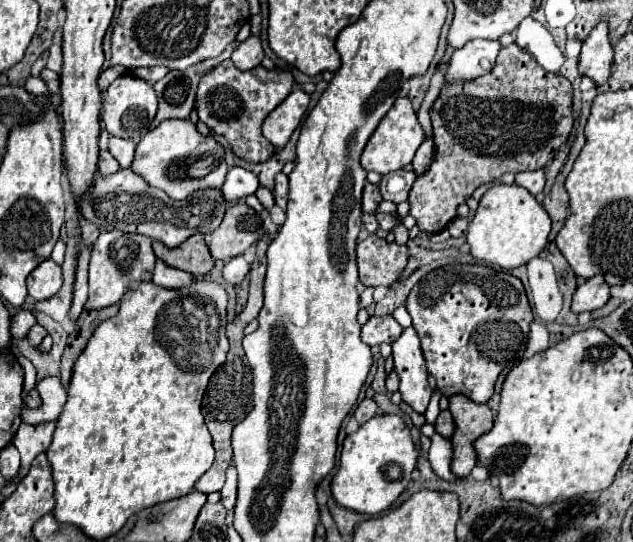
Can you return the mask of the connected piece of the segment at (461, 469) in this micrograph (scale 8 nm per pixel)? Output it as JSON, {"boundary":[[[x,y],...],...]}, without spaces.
{"boundary":[[[462,394],[450,396],[450,412],[456,426],[452,434],[452,472],[460,478],[466,478],[478,462],[478,454],[474,452],[474,440],[478,440],[478,436],[486,434],[492,428],[494,416],[486,404],[476,404]]]}

